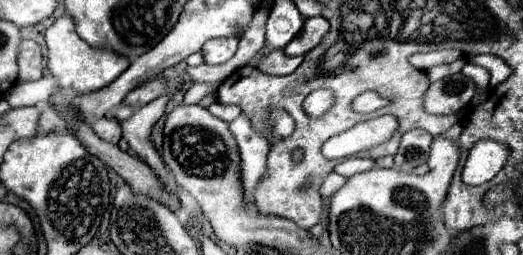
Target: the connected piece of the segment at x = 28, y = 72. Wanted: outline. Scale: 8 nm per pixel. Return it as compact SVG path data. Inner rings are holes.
M22 41L18 49L20 81L38 81L42 77L42 51L34 41Z

